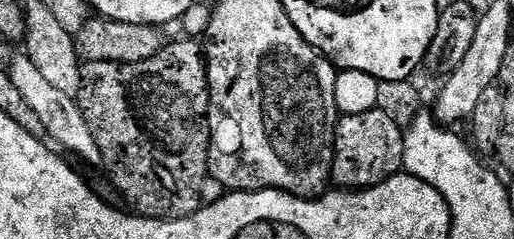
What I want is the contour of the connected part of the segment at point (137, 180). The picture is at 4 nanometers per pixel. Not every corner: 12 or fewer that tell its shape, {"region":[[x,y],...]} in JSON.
{"region":[[192,38],[81,68],[100,166],[136,214],[182,219],[209,177]]}

